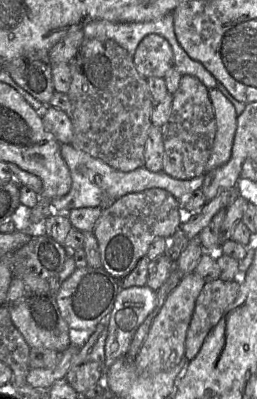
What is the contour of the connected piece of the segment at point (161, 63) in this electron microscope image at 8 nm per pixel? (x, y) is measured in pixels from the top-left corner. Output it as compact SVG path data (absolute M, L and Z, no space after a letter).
M158 34L145 36L137 46L133 62L144 78L164 78L174 65L174 55L169 42Z

